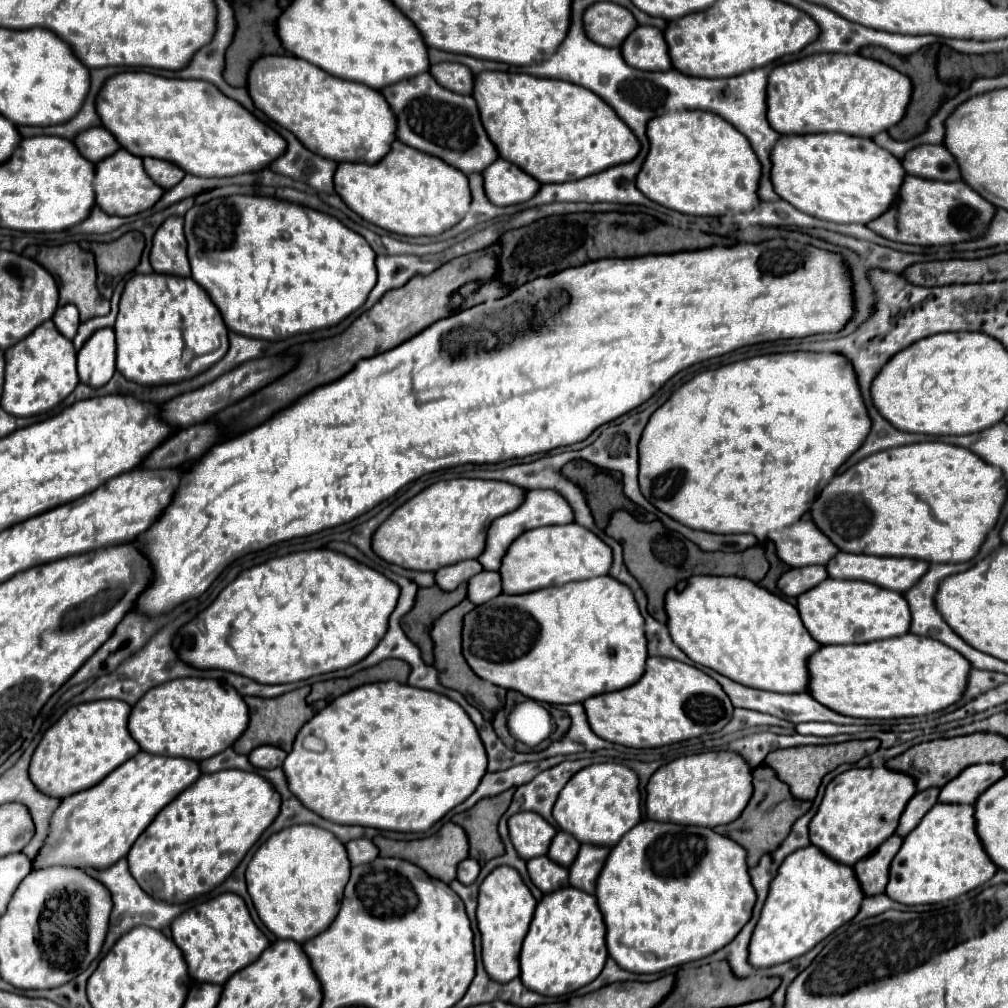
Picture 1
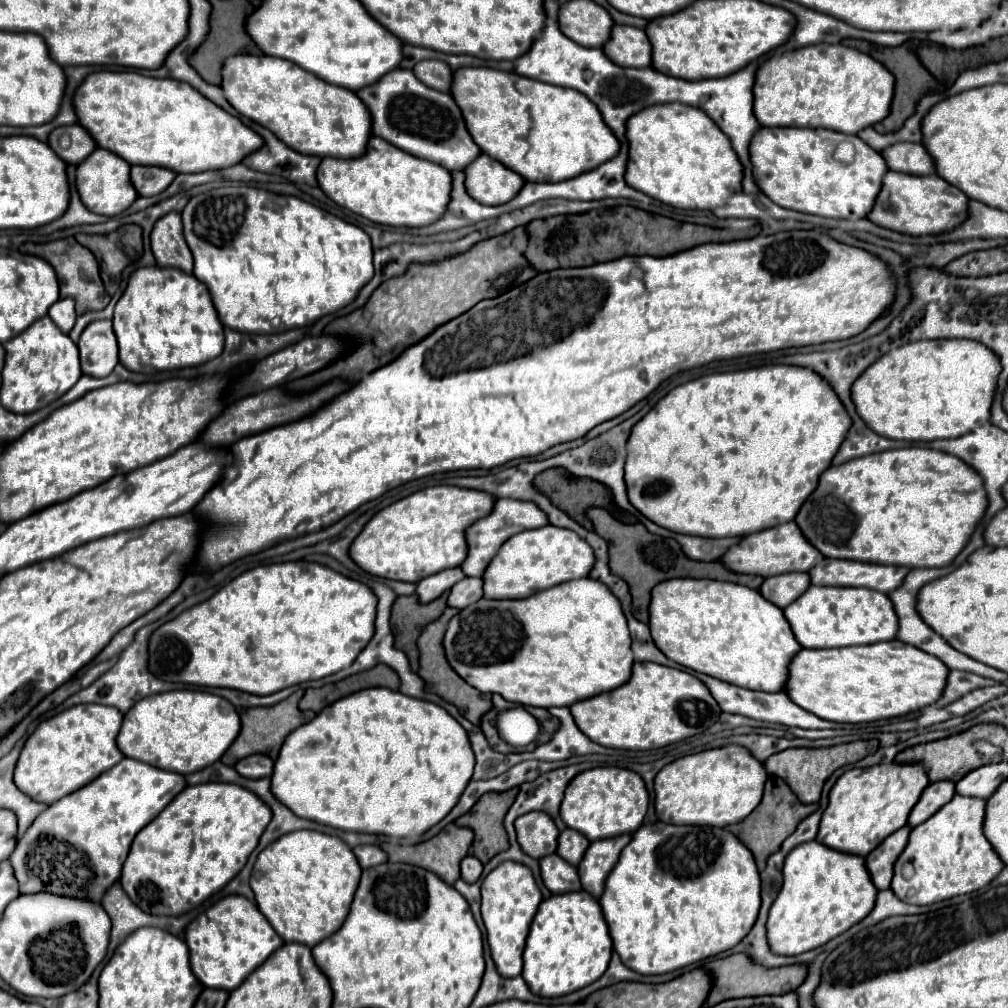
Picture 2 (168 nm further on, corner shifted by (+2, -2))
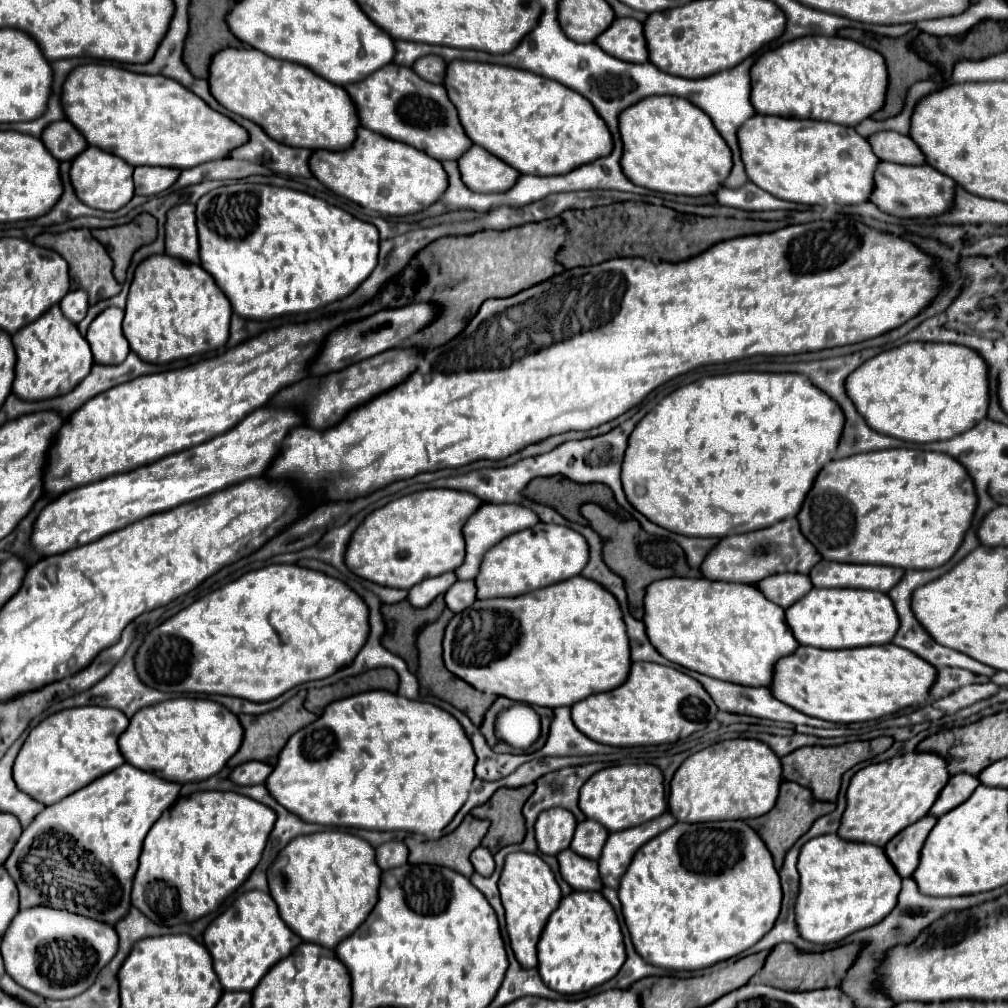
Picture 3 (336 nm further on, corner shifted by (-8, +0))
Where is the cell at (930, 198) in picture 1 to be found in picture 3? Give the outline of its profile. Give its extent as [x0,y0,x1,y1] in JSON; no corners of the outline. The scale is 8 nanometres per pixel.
[870,161,956,217]

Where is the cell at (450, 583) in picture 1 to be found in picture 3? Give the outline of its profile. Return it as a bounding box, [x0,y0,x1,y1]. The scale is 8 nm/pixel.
[408,573,456,609]

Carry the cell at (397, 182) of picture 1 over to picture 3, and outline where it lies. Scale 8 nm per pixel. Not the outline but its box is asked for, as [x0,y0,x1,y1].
[310,127,446,217]

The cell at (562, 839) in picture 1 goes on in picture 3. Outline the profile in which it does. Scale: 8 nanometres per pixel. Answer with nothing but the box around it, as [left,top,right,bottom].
[570,819,608,859]

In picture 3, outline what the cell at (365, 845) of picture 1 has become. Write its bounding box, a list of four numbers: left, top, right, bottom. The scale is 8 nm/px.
[376,841,408,871]

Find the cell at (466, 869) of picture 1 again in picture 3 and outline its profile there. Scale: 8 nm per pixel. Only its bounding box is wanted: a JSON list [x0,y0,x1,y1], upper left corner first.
[470,847,494,877]

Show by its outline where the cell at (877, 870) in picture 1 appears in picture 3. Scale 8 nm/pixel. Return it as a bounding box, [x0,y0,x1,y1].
[886,815,936,877]

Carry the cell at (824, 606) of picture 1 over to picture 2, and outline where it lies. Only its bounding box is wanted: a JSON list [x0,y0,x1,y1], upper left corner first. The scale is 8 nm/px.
[784,585,898,649]

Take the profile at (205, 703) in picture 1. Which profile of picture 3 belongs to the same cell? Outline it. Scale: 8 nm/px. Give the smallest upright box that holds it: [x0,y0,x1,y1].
[118,699,242,783]

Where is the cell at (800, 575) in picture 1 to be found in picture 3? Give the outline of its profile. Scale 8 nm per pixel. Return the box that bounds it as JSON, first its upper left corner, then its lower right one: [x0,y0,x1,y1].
[758,573,812,609]

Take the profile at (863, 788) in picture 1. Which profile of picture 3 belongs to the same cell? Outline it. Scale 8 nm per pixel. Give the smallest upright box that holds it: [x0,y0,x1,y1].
[838,753,948,847]

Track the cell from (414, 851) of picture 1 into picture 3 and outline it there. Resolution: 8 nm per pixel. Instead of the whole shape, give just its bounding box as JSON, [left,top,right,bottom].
[410,815,490,877]

